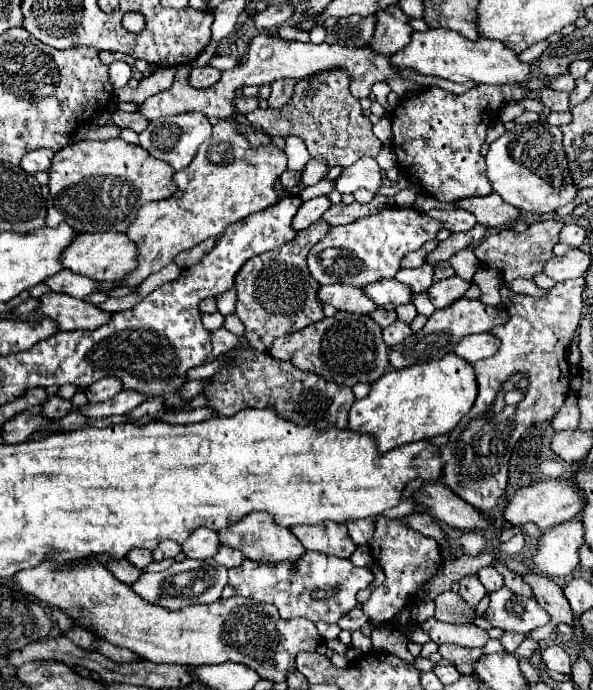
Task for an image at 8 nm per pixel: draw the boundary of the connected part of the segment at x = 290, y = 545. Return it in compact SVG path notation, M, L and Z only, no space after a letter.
M248 513L248 515L244 515L244 519L238 519L236 523L218 531L218 535L220 535L220 545L238 549L244 553L244 557L248 557L252 561L256 561L256 559L264 559L268 563L296 561L306 553L306 549L296 539L296 535L292 535L290 529L276 525L268 513Z

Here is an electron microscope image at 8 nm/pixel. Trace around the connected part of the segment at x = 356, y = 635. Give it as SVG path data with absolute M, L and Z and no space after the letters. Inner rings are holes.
M352 631L352 645L354 645L356 649L360 649L362 653L366 653L366 651L370 651L370 649L372 649L370 637L362 635L362 631Z

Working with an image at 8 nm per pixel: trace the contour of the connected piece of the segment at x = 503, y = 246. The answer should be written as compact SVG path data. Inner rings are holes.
M540 221L532 223L524 233L514 233L512 229L502 229L498 233L488 235L478 247L476 247L476 257L484 267L496 267L504 281L510 283L518 277L532 279L536 273L542 273L544 265L548 259L552 259L552 247L558 243L558 233L562 231L564 223L562 221Z

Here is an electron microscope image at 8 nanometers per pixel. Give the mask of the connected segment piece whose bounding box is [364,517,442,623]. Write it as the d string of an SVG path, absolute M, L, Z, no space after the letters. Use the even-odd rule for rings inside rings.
M378 517L370 549L372 549L372 557L382 565L386 579L380 587L376 587L372 591L370 599L364 603L364 613L374 623L392 623L398 609L408 605L410 597L420 591L422 583L436 575L438 565L442 563L440 545L436 545L434 539L428 539L428 537L408 529L404 523L400 523L396 519Z

